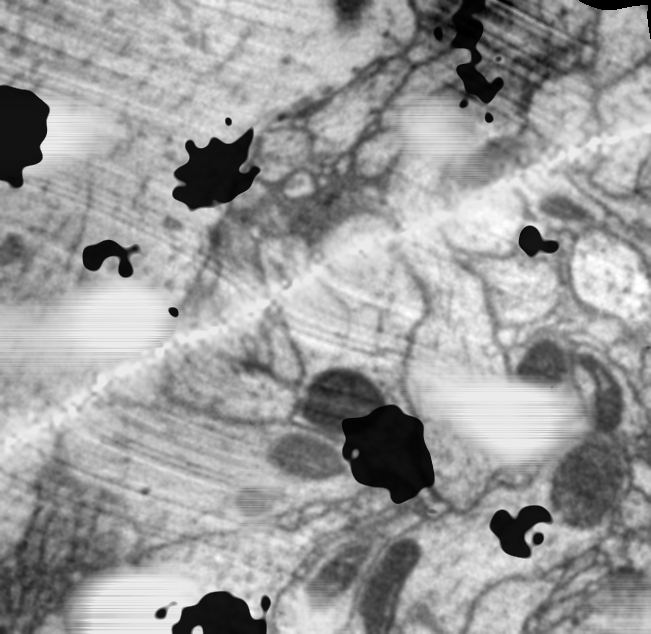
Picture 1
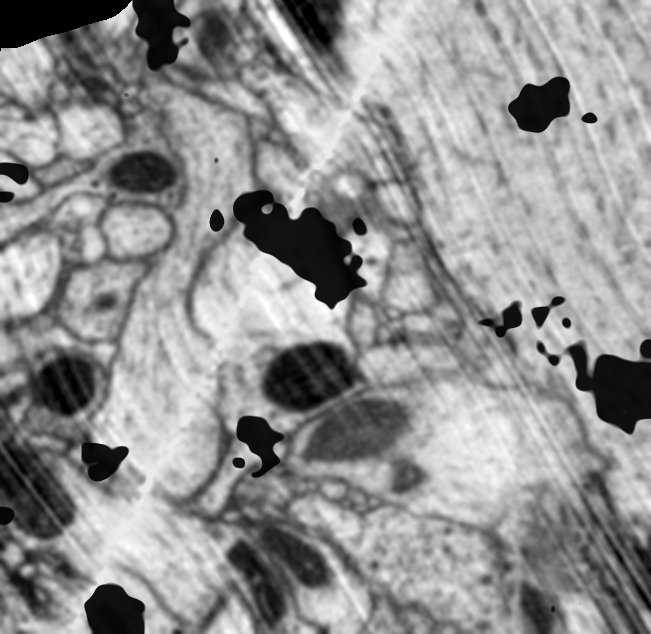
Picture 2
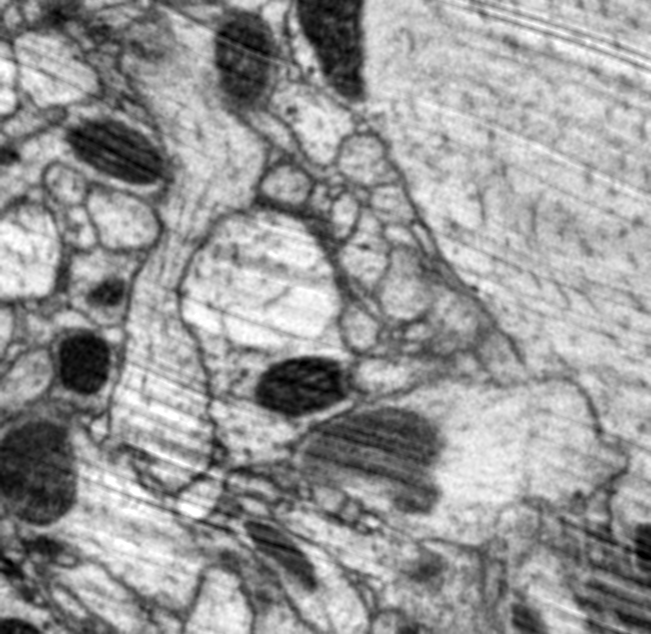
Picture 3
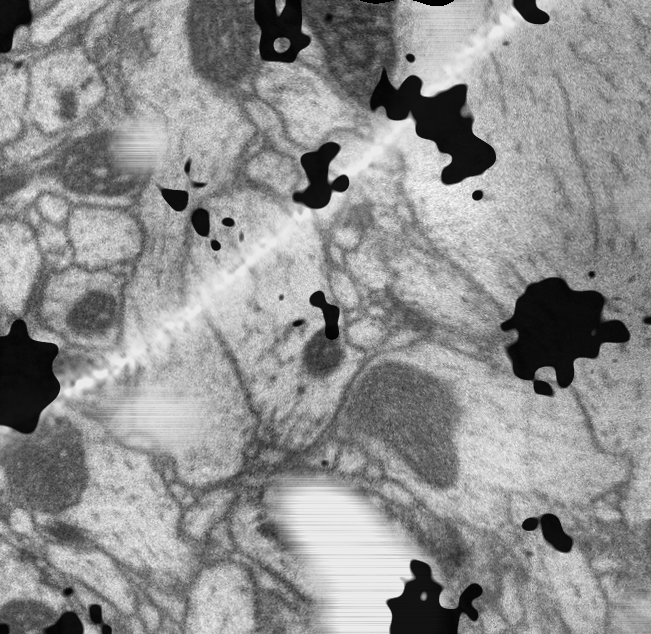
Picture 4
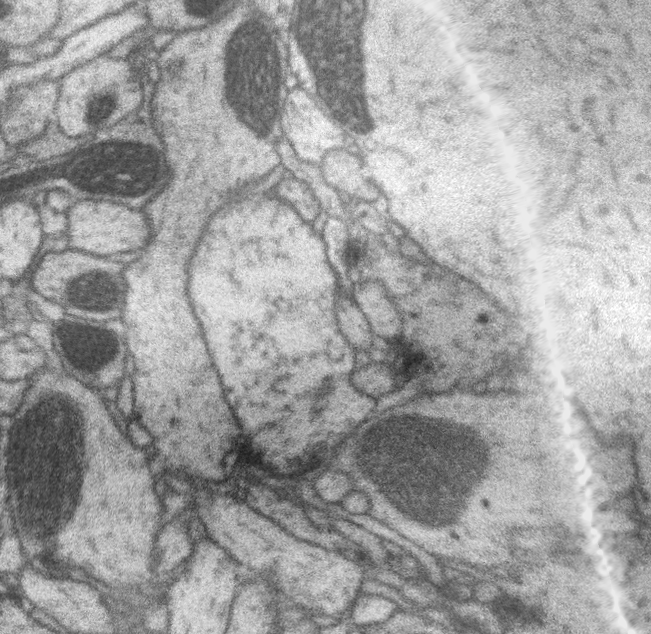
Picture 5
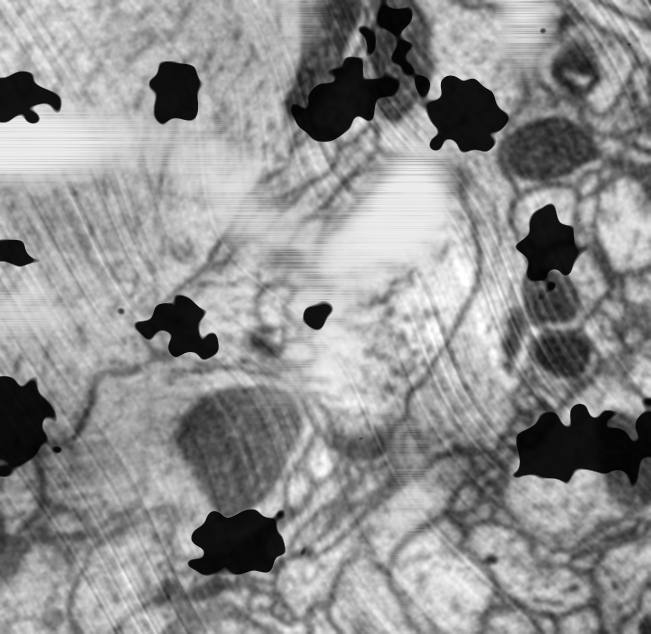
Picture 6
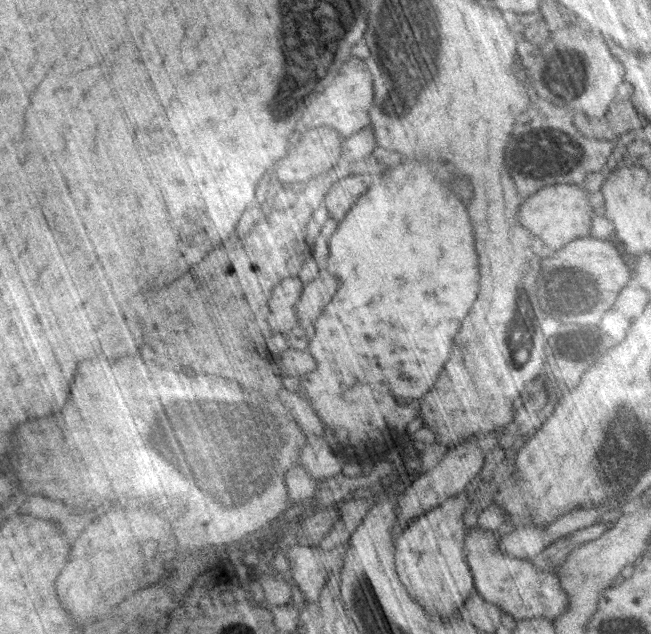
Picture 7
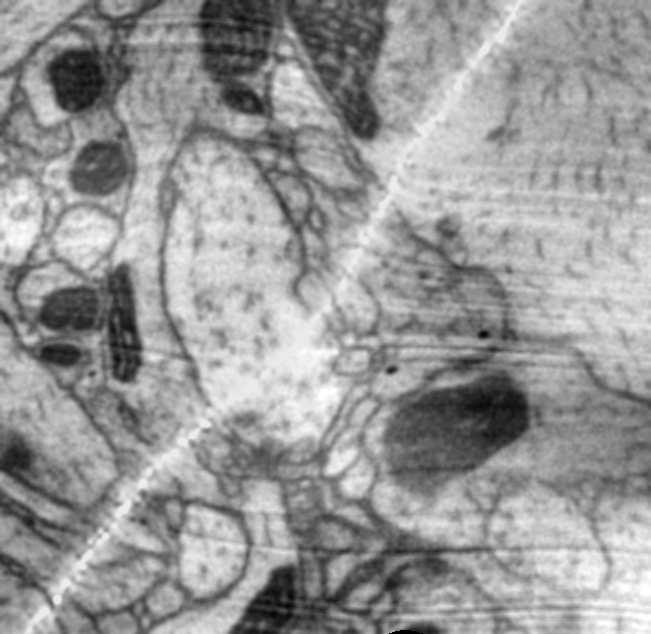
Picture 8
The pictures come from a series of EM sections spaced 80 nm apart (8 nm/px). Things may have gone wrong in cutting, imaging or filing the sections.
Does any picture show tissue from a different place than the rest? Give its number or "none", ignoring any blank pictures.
none

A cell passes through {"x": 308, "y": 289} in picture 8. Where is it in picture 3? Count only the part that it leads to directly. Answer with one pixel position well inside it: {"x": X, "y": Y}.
{"x": 361, "y": 329}

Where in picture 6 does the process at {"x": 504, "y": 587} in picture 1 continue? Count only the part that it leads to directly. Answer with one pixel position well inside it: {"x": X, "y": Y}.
{"x": 622, "y": 575}

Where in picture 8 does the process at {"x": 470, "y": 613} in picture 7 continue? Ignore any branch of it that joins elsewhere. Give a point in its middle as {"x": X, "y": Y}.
{"x": 168, "y": 598}

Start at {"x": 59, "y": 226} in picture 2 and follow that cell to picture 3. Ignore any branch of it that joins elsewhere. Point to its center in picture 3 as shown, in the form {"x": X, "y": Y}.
{"x": 65, "y": 185}

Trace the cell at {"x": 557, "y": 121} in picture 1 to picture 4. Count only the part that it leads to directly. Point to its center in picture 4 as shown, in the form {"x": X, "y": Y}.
{"x": 62, "y": 89}

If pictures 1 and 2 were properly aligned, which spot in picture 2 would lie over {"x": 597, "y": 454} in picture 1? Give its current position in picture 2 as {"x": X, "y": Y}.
{"x": 21, "y": 471}

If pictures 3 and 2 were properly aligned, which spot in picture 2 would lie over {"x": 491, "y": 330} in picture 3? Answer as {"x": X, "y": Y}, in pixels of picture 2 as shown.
{"x": 485, "y": 331}

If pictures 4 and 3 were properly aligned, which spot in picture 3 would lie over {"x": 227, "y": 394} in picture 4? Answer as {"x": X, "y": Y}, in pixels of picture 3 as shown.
{"x": 187, "y": 394}

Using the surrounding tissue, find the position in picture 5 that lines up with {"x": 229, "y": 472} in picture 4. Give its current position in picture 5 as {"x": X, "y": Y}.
{"x": 210, "y": 474}

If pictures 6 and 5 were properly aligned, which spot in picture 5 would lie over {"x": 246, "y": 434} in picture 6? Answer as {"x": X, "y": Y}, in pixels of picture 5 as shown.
{"x": 434, "y": 461}

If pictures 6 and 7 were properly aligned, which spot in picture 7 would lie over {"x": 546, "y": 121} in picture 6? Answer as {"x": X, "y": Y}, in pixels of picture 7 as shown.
{"x": 540, "y": 128}

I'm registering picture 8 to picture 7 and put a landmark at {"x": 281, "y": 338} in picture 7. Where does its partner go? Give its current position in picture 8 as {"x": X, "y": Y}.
{"x": 372, "y": 336}

